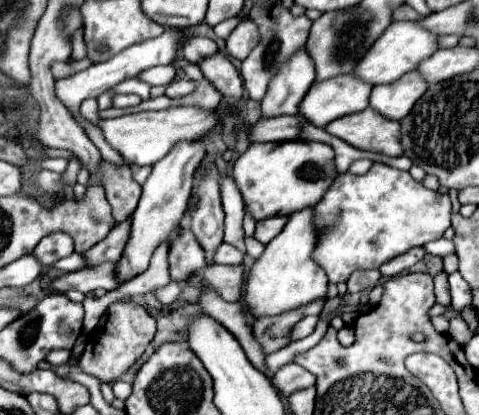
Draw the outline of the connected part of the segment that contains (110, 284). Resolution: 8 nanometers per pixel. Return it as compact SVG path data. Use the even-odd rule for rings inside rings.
M107 263L107 265L99 265L95 269L83 269L83 271L73 271L73 273L65 273L57 279L53 279L51 289L57 293L67 293L69 289L77 289L85 295L93 293L95 289L105 289L111 291L117 285L115 275L113 275L115 263Z

